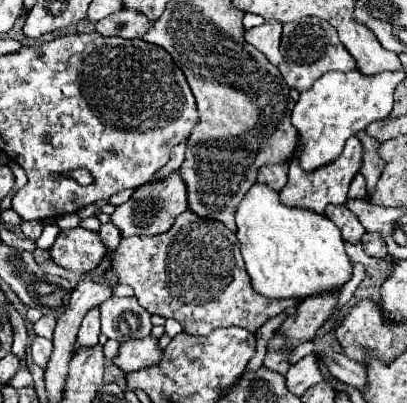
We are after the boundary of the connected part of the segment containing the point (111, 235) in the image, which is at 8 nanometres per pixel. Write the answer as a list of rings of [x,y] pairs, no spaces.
[[[109,222],[109,224],[103,224],[101,230],[99,230],[99,234],[101,234],[101,240],[105,242],[105,246],[107,246],[109,250],[117,248],[119,242],[121,242],[121,230],[117,230],[111,222]]]

